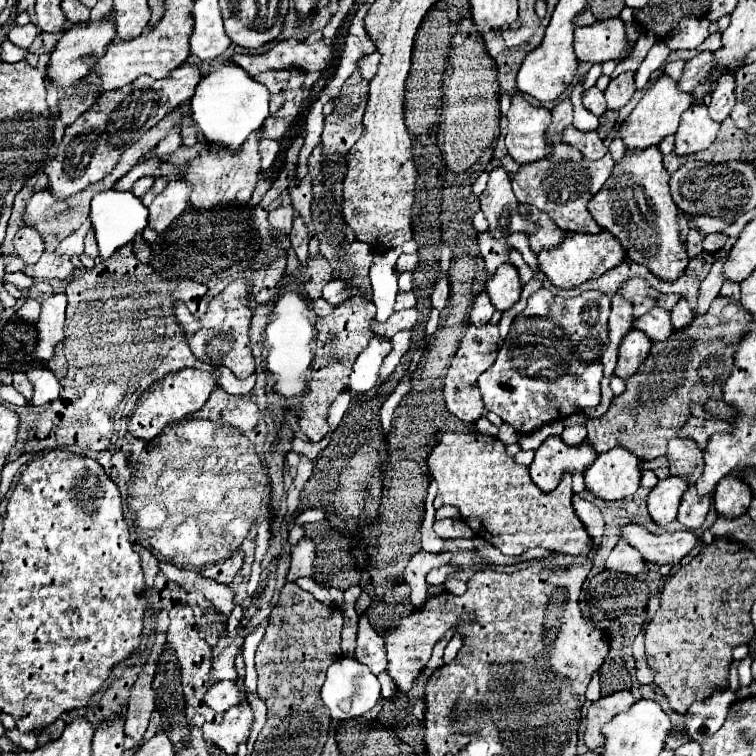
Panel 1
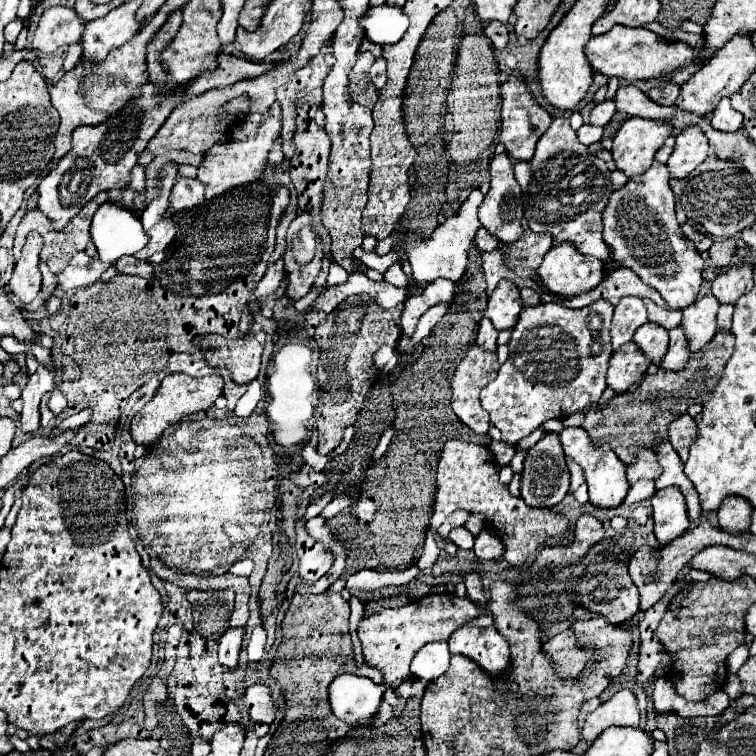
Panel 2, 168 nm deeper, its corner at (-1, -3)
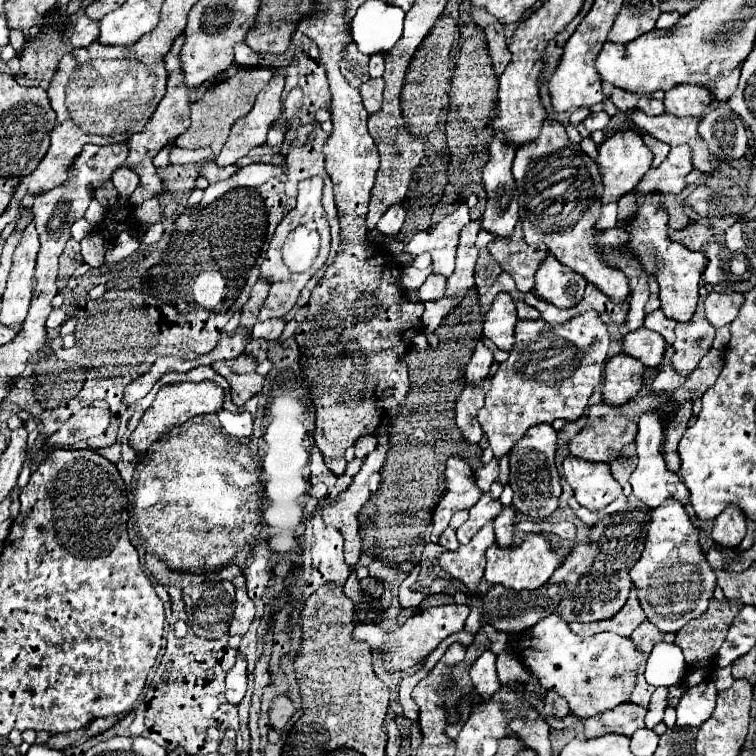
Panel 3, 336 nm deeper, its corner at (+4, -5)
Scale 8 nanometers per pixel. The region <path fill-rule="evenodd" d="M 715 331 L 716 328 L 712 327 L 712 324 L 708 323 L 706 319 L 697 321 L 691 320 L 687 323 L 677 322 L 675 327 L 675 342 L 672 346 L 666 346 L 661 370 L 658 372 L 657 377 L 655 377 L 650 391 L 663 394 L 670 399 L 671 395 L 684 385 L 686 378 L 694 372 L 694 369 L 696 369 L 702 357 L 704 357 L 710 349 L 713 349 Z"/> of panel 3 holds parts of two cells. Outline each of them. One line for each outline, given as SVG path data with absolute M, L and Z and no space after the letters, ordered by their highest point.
M706 319L677 322L675 327L676 339L672 347L671 363L676 373L681 377L689 377L696 369L702 357L713 349L716 328Z
M666 346L661 370L658 372L657 377L655 377L650 390L651 392L663 394L667 396L668 399L670 399L671 395L684 385L686 381L685 377L681 377L681 375L674 370L671 363L672 355L674 355L674 348L672 346Z

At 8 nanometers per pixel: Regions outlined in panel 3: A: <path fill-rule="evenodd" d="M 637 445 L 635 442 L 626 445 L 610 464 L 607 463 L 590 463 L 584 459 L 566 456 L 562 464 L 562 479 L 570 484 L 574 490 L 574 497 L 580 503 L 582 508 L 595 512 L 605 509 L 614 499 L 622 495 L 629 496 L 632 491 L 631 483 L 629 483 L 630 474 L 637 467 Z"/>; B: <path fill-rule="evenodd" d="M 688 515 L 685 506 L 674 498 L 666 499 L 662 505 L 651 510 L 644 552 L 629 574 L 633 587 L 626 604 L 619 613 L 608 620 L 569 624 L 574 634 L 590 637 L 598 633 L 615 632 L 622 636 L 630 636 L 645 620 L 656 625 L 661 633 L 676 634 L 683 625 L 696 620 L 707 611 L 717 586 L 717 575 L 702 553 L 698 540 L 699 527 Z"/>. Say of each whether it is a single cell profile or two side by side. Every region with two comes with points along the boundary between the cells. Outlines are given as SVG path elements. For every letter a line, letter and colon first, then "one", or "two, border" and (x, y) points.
A: two, border (609, 464), (608, 468), (611, 476), (620, 485), (623, 492)
B: two, border (633, 585), (636, 591), (636, 598), (646, 619)

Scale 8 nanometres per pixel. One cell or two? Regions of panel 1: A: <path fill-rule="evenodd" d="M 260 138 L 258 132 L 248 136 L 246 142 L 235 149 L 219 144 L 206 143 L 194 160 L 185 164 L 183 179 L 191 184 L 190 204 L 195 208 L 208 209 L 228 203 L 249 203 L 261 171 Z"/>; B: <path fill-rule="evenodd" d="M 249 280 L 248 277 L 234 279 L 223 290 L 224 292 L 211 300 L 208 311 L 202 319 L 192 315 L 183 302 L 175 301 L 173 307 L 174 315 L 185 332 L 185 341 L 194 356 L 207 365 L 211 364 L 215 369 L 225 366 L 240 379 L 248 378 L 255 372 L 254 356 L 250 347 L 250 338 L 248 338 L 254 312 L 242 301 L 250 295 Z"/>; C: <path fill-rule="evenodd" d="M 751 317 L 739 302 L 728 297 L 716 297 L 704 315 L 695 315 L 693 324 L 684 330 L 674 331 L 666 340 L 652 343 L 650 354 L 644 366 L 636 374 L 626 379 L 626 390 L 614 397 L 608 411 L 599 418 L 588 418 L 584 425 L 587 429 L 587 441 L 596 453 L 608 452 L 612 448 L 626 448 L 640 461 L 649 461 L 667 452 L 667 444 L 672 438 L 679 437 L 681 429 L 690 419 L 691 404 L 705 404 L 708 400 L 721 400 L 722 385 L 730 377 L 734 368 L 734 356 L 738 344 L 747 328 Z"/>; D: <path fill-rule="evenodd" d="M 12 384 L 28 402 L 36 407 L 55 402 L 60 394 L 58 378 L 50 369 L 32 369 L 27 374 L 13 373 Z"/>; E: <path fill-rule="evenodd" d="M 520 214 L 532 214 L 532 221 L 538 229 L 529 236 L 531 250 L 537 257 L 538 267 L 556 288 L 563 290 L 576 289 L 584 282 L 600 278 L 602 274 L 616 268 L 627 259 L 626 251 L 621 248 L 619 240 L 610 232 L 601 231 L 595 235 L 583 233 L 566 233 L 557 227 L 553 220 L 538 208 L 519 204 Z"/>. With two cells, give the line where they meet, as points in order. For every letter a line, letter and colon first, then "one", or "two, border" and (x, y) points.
A: one
B: one
C: one
D: two, border (27, 374), (33, 385), (32, 404)
E: two, border (567, 233), (553, 247), (543, 249), (536, 255)

